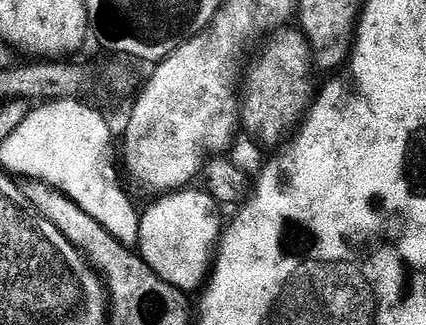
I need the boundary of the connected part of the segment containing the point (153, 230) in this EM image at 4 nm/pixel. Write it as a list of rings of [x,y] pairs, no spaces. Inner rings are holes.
[[[188,186],[180,190],[160,195],[147,210],[140,215],[140,236],[137,250],[150,269],[163,281],[169,282],[179,291],[192,293],[198,291],[206,281],[213,258],[213,249],[218,243],[223,222],[219,220],[220,207],[216,200],[203,188]]]

